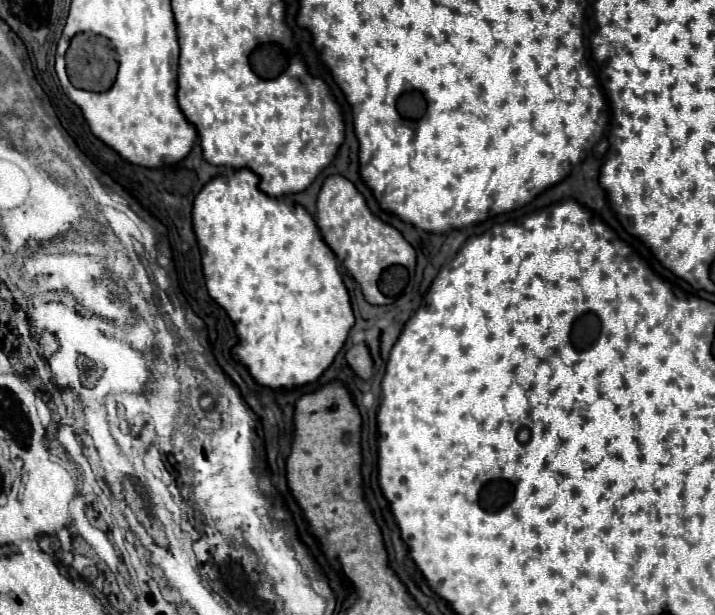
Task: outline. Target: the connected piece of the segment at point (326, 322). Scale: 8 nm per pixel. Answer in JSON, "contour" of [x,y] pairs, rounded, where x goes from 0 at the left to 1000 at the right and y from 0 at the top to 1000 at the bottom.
{"contour":[[[336,273],[336,276],[327,276],[324,283],[313,283],[313,286],[297,289],[280,309],[280,315],[271,322],[269,364],[271,364],[271,377],[274,377],[274,387],[277,387],[280,410],[283,410],[283,436],[285,436],[285,449],[288,449],[291,478],[319,507],[319,514],[330,527],[330,540],[336,546],[336,556],[327,566],[327,582],[333,582],[338,592],[344,592],[350,608],[355,611],[355,618],[361,624],[366,624],[366,628],[411,631],[411,628],[425,628],[425,624],[434,624],[434,621],[445,618],[450,611],[450,605],[467,589],[467,582],[476,572],[476,566],[481,563],[484,546],[487,546],[490,533],[495,530],[495,511],[492,511],[487,472],[484,472],[484,465],[478,459],[478,449],[473,442],[470,416],[462,407],[462,400],[453,393],[439,354],[428,345],[428,338],[420,335],[420,332],[403,332],[397,325],[389,325],[389,322],[380,322],[380,319],[369,315],[361,306],[361,286],[352,276],[347,276],[347,273]]]}

